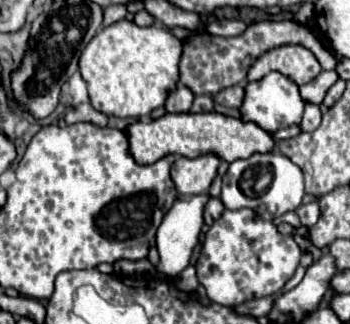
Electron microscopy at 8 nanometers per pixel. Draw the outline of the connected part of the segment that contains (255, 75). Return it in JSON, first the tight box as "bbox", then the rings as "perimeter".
{"bbox":[249,45,321,85],"perimeter":[[[283,45],[263,53],[249,71],[249,81],[259,81],[265,73],[279,71],[297,85],[313,81],[321,73],[319,61],[313,53],[301,45]]]}

